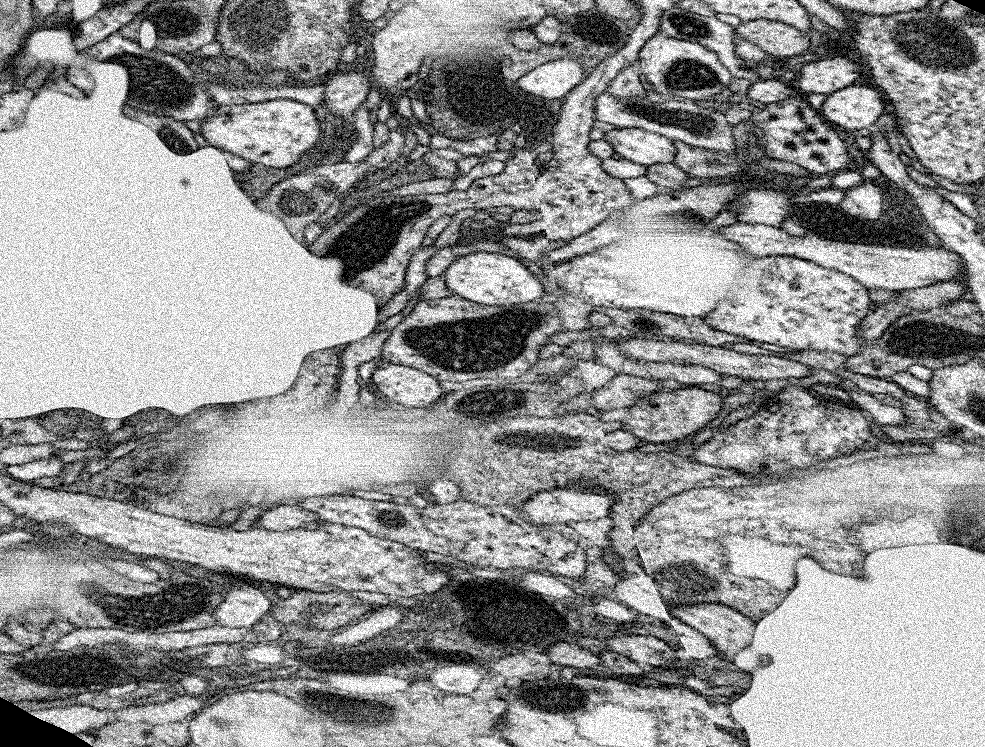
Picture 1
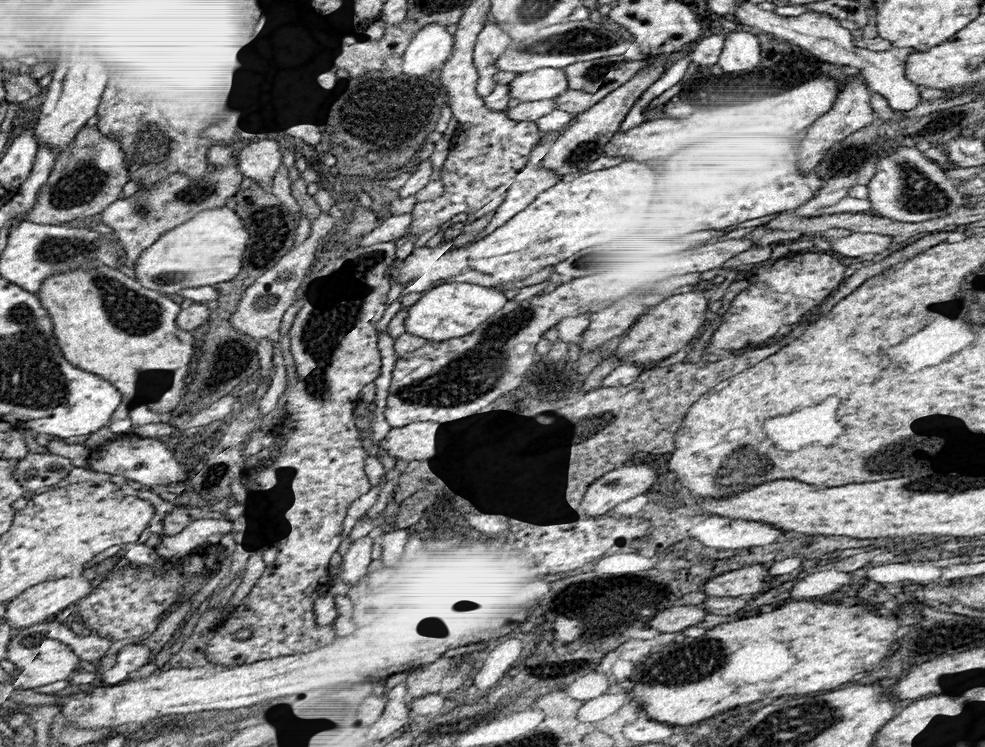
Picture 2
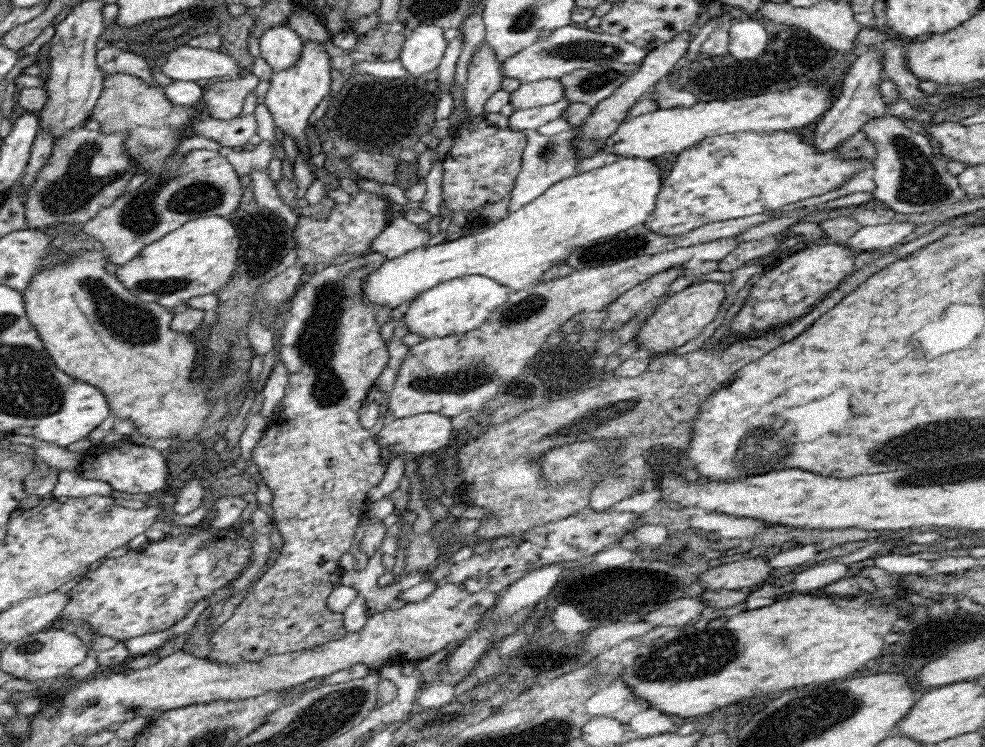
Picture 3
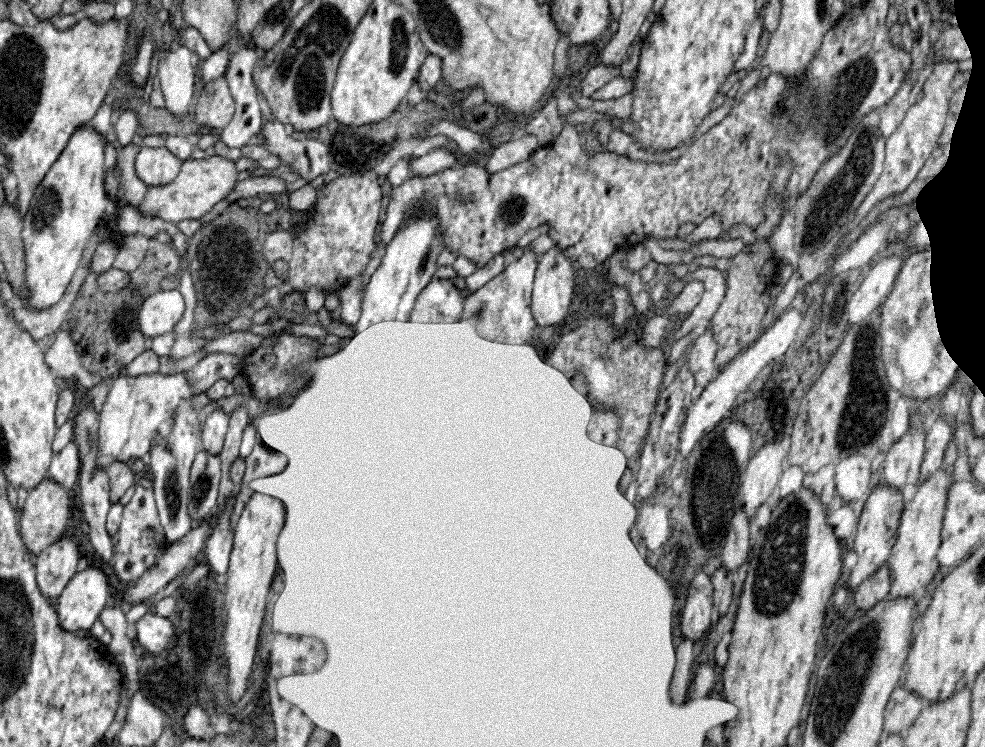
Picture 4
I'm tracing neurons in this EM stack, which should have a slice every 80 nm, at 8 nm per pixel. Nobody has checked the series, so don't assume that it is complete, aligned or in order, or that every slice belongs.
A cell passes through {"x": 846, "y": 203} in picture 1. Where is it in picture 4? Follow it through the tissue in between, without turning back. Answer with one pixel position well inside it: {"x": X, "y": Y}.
{"x": 154, "y": 631}

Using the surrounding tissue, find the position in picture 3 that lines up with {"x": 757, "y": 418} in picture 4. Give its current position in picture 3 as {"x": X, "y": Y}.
{"x": 541, "y": 637}

